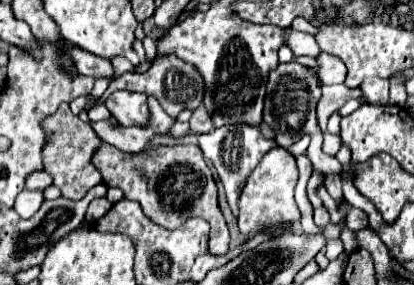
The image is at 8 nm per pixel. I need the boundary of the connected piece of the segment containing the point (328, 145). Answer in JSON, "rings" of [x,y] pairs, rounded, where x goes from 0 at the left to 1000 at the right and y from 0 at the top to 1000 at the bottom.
{"rings":[[[785,463],[785,470],[780,470],[780,533],[795,540],[795,547],[809,547],[819,519],[824,519],[824,491],[819,491],[819,477],[804,477],[804,470]]]}

